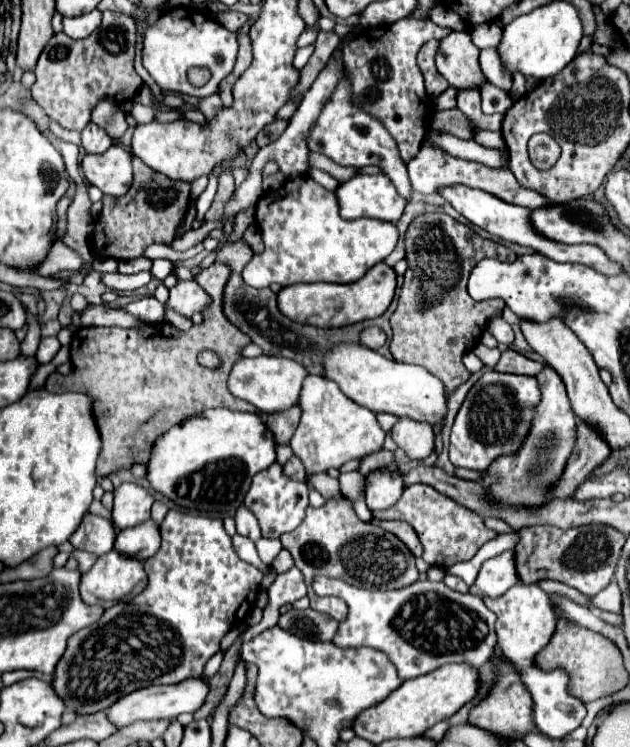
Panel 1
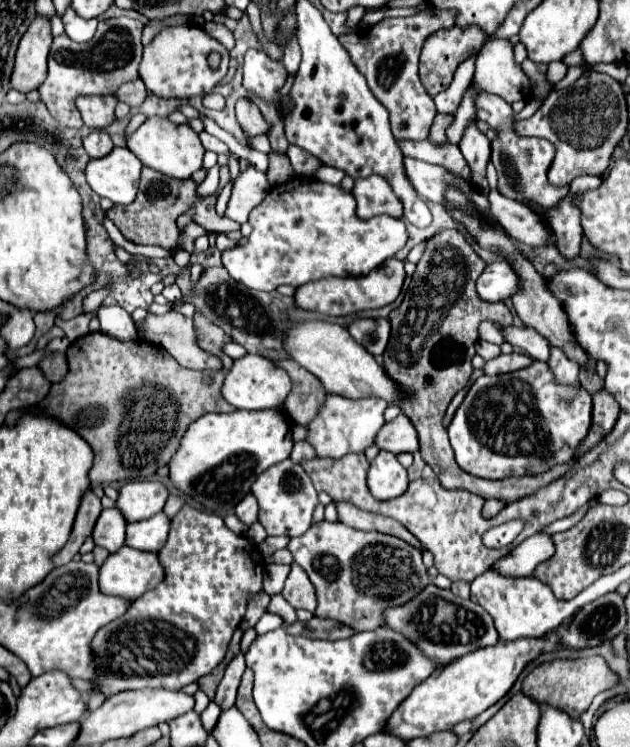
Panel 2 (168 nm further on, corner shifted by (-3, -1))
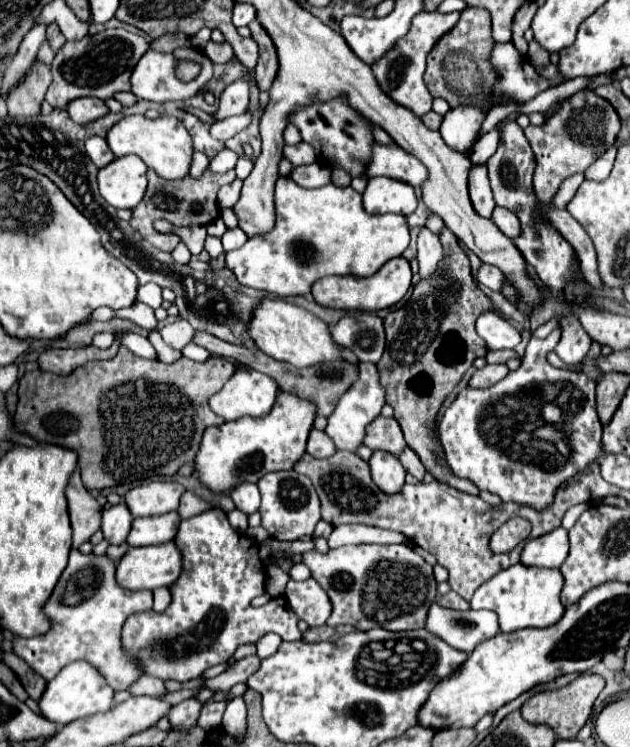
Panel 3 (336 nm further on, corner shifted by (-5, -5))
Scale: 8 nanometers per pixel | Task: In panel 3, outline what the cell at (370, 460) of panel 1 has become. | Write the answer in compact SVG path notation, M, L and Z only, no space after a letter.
M405 447L405 449L399 453L399 461L403 463L403 467L405 467L415 479L423 481L423 477L425 477L425 467L423 467L419 455L417 455L411 447Z

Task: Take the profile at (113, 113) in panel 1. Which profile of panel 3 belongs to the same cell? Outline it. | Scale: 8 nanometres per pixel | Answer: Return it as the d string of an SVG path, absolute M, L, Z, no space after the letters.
M83 97L83 99L71 101L67 105L67 113L71 115L71 119L75 123L89 123L89 121L95 121L95 119L103 117L105 113L109 113L109 109L101 99Z

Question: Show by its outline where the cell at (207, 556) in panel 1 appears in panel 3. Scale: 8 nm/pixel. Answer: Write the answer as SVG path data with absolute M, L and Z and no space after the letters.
M211 509L191 519L183 519L175 539L183 551L183 573L177 583L171 585L171 605L163 613L145 611L131 615L123 627L123 647L139 659L145 675L155 675L163 681L175 679L183 683L199 677L205 669L217 663L229 661L239 645L255 645L267 633L277 633L283 641L301 639L301 631L297 629L299 619L291 611L285 597L271 599L263 607L251 605L257 595L265 593L265 569L259 559L259 545L253 539L247 539L247 535L237 533L221 509Z

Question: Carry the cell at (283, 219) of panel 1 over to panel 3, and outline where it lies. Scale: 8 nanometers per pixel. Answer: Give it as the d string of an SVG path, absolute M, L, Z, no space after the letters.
M279 177L275 183L275 209L277 209L277 223L273 231L263 237L249 239L243 247L225 253L225 265L235 273L239 283L255 287L259 291L273 293L277 297L305 295L311 291L311 285L317 279L327 275L371 277L389 259L399 257L409 245L409 227L405 217L397 213L385 213L385 215L365 213L361 195L353 191L353 187L343 189L329 183L319 189L303 189L289 177Z

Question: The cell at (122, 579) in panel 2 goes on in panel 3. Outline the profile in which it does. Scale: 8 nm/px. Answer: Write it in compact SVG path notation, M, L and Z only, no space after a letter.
M175 539L155 547L129 547L117 563L117 583L131 591L171 587L181 575L181 549Z

